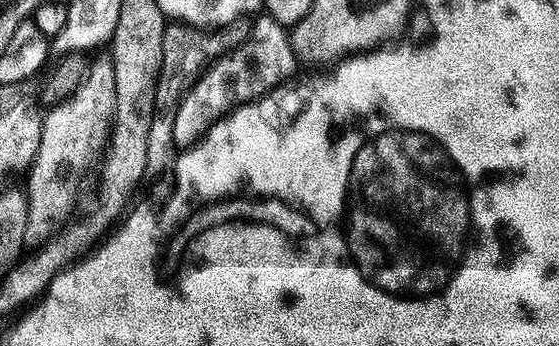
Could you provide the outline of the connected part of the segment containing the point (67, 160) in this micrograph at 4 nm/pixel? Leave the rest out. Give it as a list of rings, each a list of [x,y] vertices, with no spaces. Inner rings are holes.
[[[110,54],[98,55],[88,62],[87,72],[74,93],[42,116],[41,145],[35,162],[29,168],[31,177],[25,184],[29,205],[29,221],[25,225],[27,245],[45,243],[76,210],[77,196],[81,191],[79,178],[86,173],[91,154],[102,152],[109,138],[111,122],[115,119],[117,80],[113,77]]]

